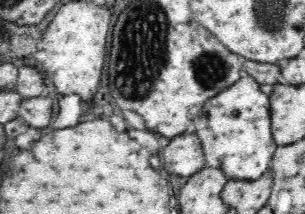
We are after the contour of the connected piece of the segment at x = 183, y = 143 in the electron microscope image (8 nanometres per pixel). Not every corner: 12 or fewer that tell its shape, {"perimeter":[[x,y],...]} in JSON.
{"perimeter":[[195,134],[177,136],[165,146],[163,166],[193,176],[205,166]]}

